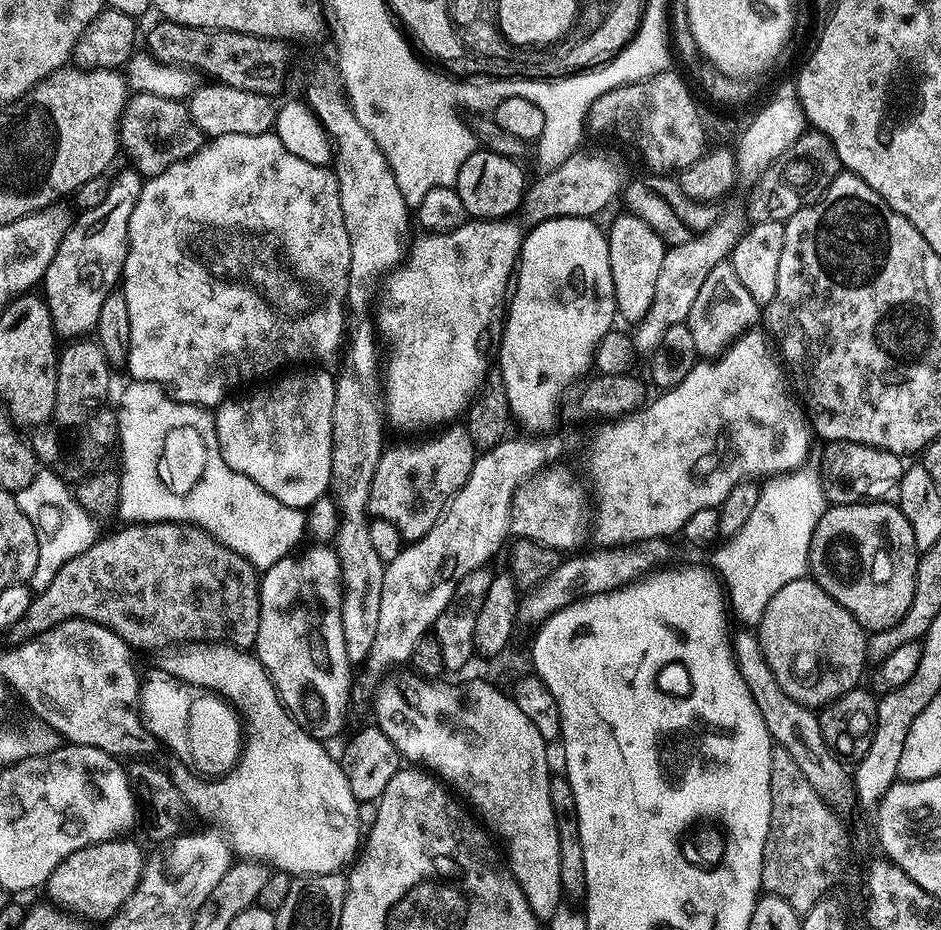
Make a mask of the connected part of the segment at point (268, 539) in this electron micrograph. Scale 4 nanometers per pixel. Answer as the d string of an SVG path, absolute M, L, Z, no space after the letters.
M132 380L124 388L118 407L118 441L120 440L120 501L118 513L121 521L155 524L179 522L195 524L225 544L242 558L249 560L258 570L274 566L289 555L306 536L306 516L301 509L291 508L278 498L266 494L262 486L250 482L246 474L230 470L220 456L213 413L197 404L180 404L172 399L159 384L145 380Z

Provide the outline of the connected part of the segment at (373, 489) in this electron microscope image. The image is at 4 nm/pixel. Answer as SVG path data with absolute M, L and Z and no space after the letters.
M456 422L445 427L433 440L424 440L421 444L396 444L385 447L378 458L374 478L370 482L367 515L377 520L390 522L400 532L401 541L421 540L438 522L438 518L447 508L449 499L464 485L470 470L474 466L478 449L472 443L467 427Z

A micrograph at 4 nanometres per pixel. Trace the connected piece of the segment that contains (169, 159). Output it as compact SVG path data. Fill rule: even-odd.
M149 92L129 95L124 113L120 115L119 147L128 151L129 158L133 160L129 161L141 177L162 174L170 165L181 159L182 154L193 156L205 143L206 137L193 122L187 103L162 98Z

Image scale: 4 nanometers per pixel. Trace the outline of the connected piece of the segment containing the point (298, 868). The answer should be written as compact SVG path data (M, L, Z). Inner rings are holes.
M224 652L224 684L220 684L220 688L228 688L228 684L232 684L232 699L228 703L235 707L243 725L239 761L219 778L205 778L182 763L173 763L170 775L181 801L208 820L220 820L219 827L226 833L226 840L237 857L267 862L273 869L287 872L293 878L347 869L362 844L361 805L350 790L350 782L346 782L339 759L331 756L313 733L293 720L255 655L246 652L243 656L232 656L232 652Z

